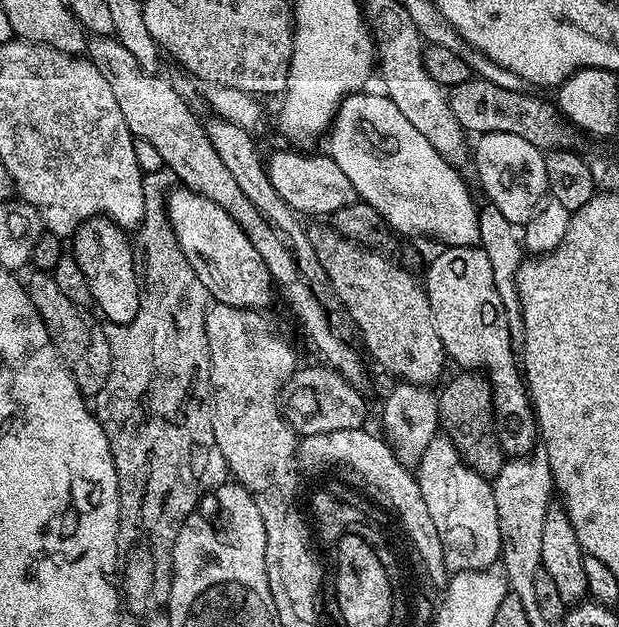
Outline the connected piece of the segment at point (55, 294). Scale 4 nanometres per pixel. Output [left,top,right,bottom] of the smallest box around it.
[25,270,111,398]

